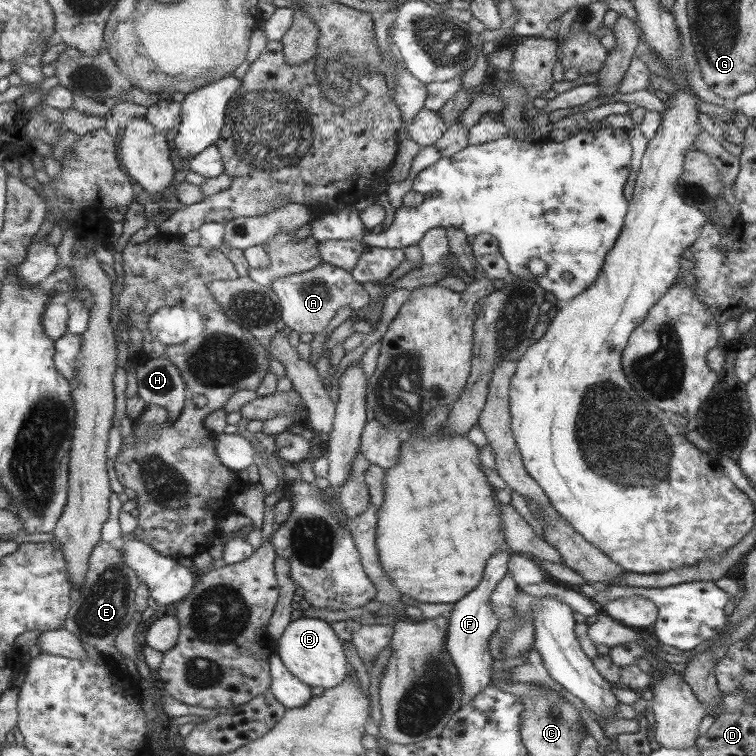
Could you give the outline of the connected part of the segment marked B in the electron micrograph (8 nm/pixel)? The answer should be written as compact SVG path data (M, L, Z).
M300 616L290 621L278 640L276 654L289 672L310 688L313 686L321 686L324 689L335 688L344 681L347 674L343 644L325 621L320 619Z

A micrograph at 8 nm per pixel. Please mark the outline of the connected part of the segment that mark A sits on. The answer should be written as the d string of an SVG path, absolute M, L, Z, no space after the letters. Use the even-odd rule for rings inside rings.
M327 263L318 264L316 268L299 274L274 278L270 289L279 301L280 320L287 328L299 333L299 335L309 333L315 336L323 333L329 320L342 306L348 306L351 314L354 314L359 308L363 308L368 304L367 302L370 302L370 298L365 296L364 287L352 277L350 271ZM357 294L363 294L365 298L355 298Z

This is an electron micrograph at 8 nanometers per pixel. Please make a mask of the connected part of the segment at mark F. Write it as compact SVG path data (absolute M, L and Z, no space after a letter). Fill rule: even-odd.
M497 550L484 567L484 578L480 581L480 585L453 604L452 611L449 613L445 648L452 659L453 665L457 668L460 689L466 698L479 694L492 680L491 664L493 659L489 656L486 638L491 636L499 620L496 614L493 614L489 609L489 596L495 590L499 579L507 572L509 556L510 554L507 554L507 552Z

